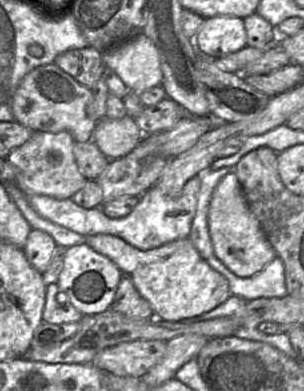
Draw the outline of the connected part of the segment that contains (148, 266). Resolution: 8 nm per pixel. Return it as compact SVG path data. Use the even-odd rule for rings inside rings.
M109 234L87 236L86 244L111 259L123 275L130 278L159 320L177 322L199 316L216 308L231 296L227 279L201 257L189 238L175 240L150 250L140 250L122 238Z

